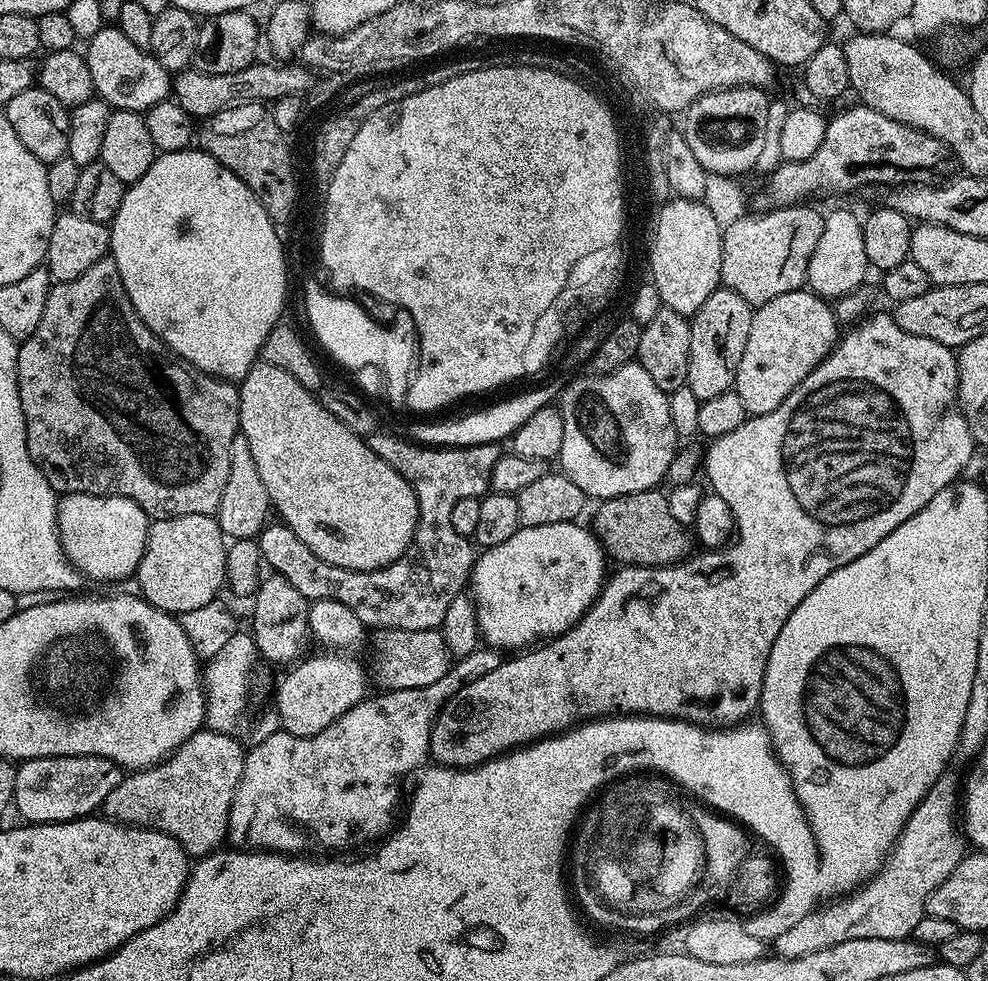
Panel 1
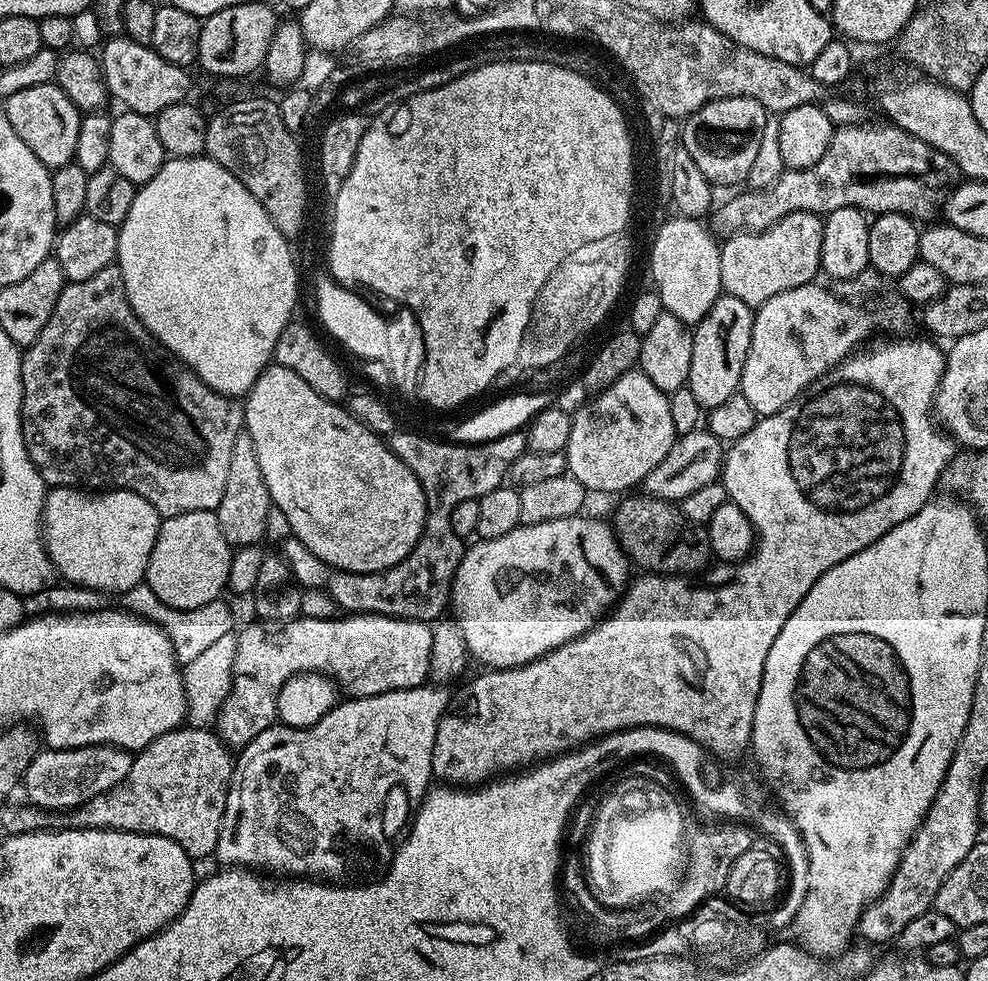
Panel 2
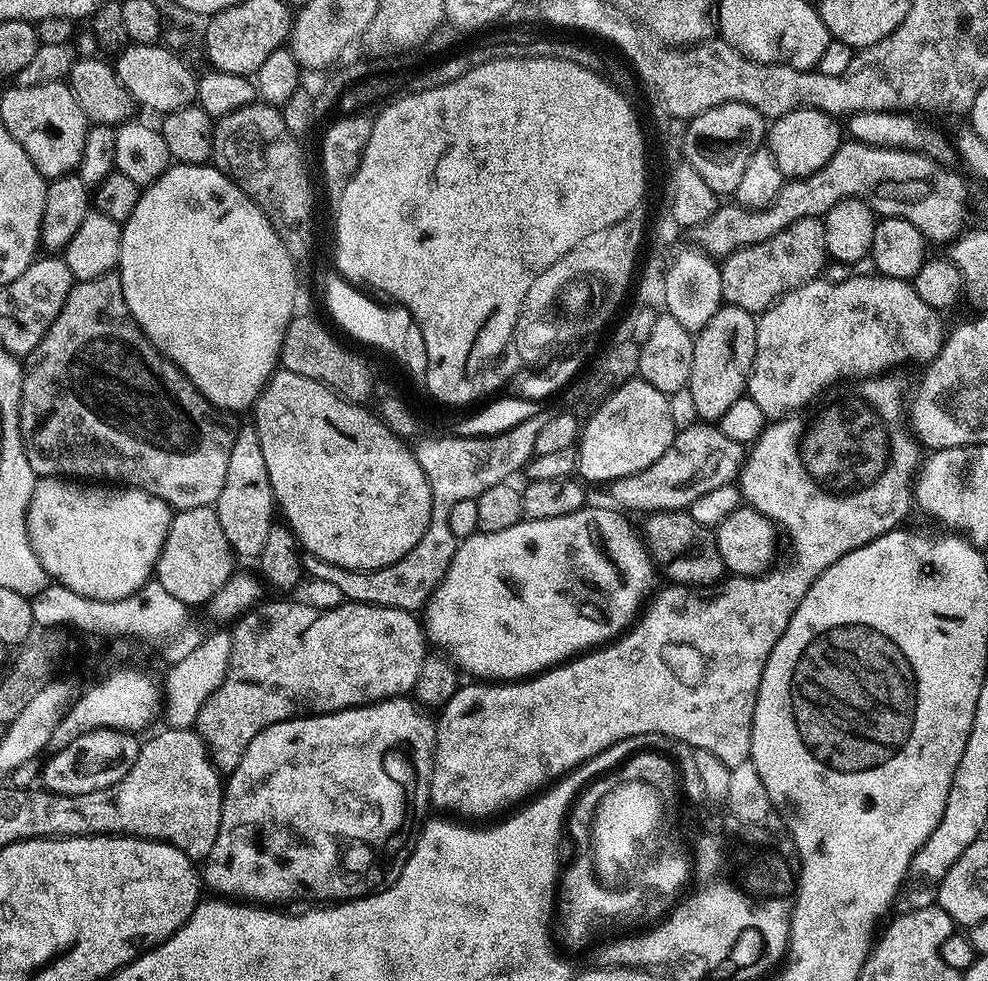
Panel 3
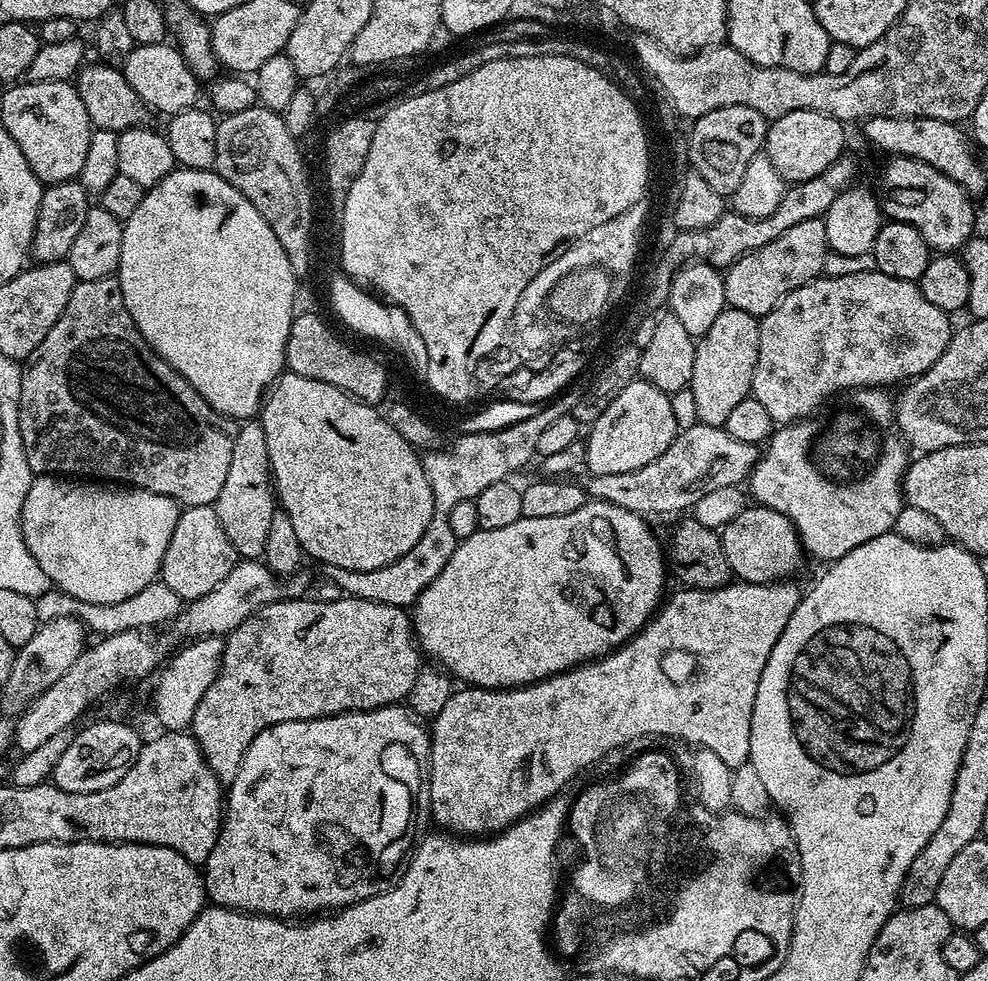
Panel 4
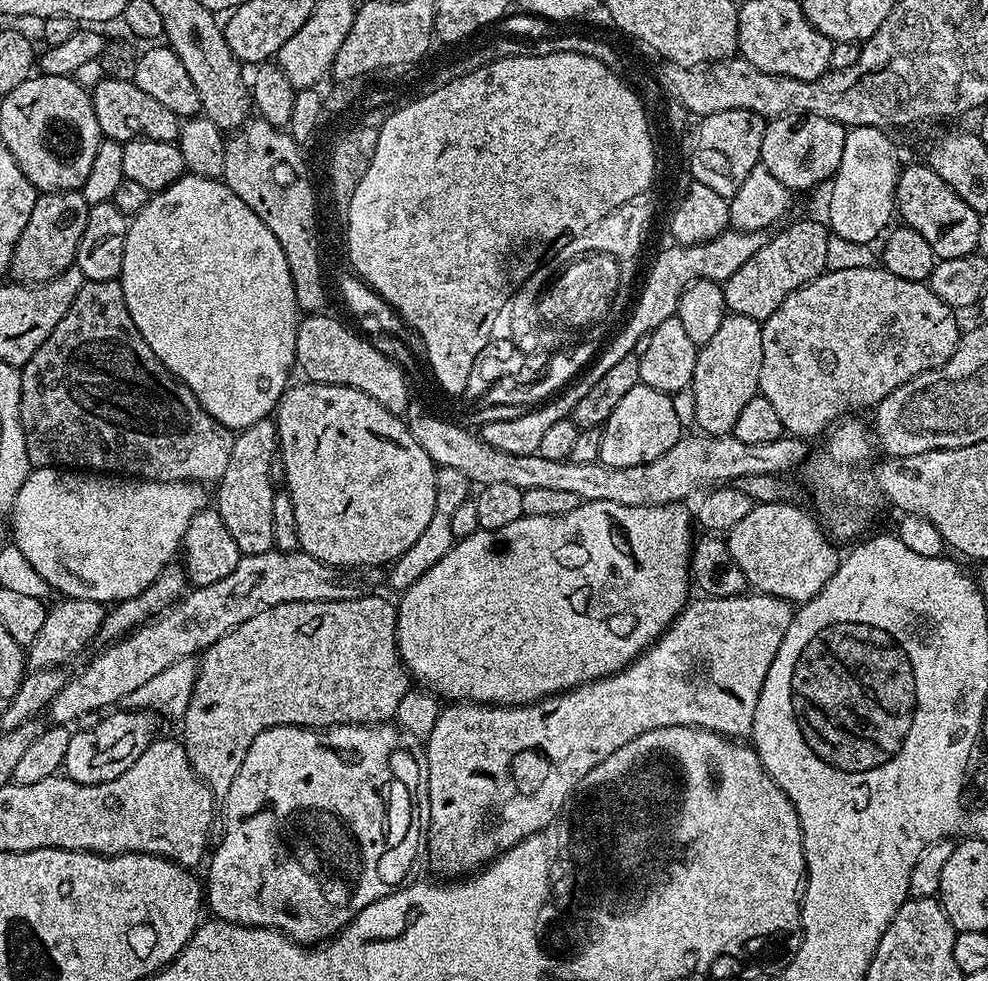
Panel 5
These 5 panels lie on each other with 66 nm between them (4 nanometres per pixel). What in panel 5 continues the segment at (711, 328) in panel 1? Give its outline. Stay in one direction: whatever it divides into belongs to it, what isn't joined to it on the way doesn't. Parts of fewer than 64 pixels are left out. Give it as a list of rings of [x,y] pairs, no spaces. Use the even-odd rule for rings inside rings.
[[[725,315],[722,326],[718,326],[710,342],[699,345],[698,358],[694,362],[694,378],[690,387],[698,398],[695,427],[709,436],[729,435],[746,402],[750,402],[750,398],[760,391],[761,370],[761,321]]]

